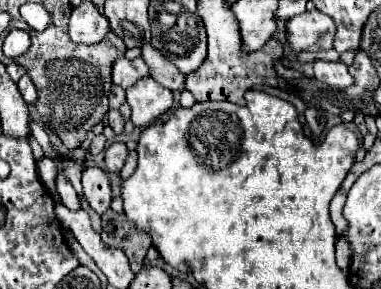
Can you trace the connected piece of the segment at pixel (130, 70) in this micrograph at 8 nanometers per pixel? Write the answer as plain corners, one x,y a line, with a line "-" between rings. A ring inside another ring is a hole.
123,56
123,58
117,58
113,62
111,78
113,78
113,84
117,84
121,88
129,88
133,82
137,82
143,76
149,76
149,70
147,70
147,66
145,66
145,62
141,58
127,60

